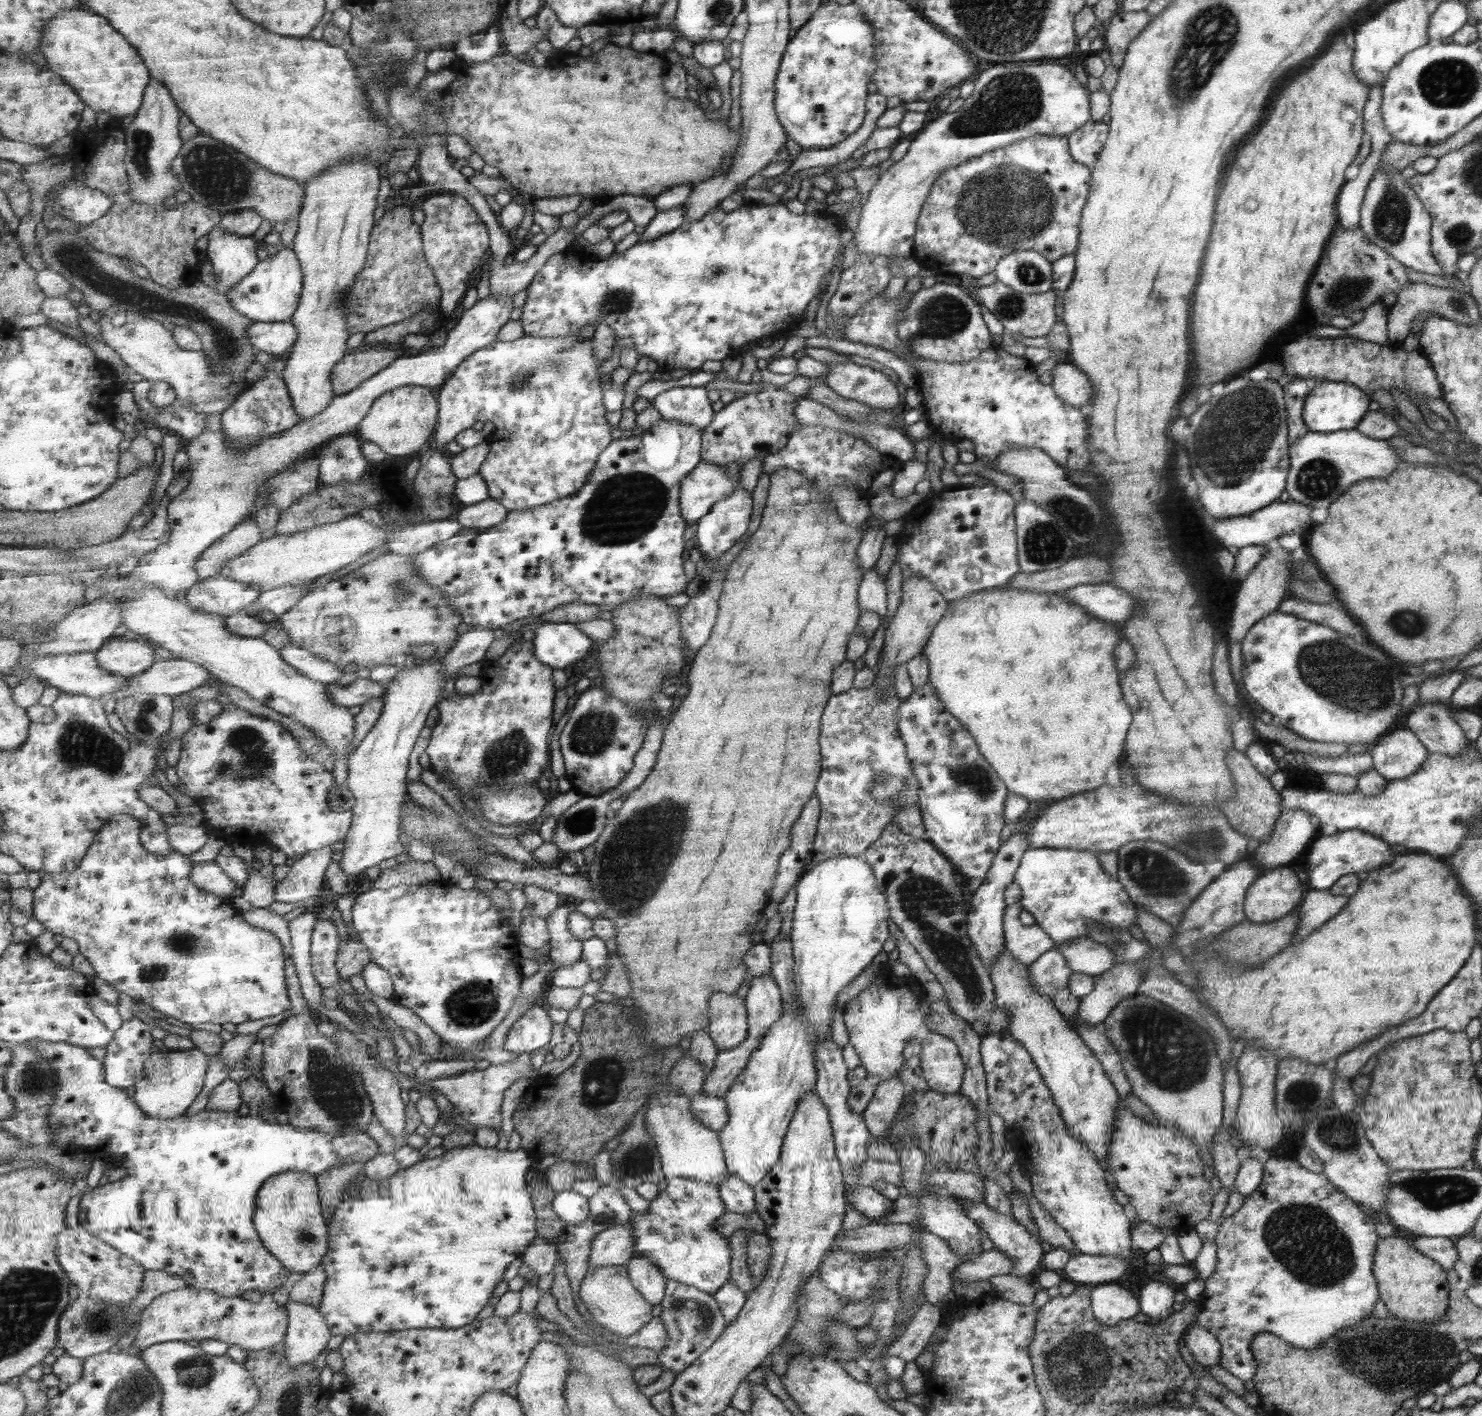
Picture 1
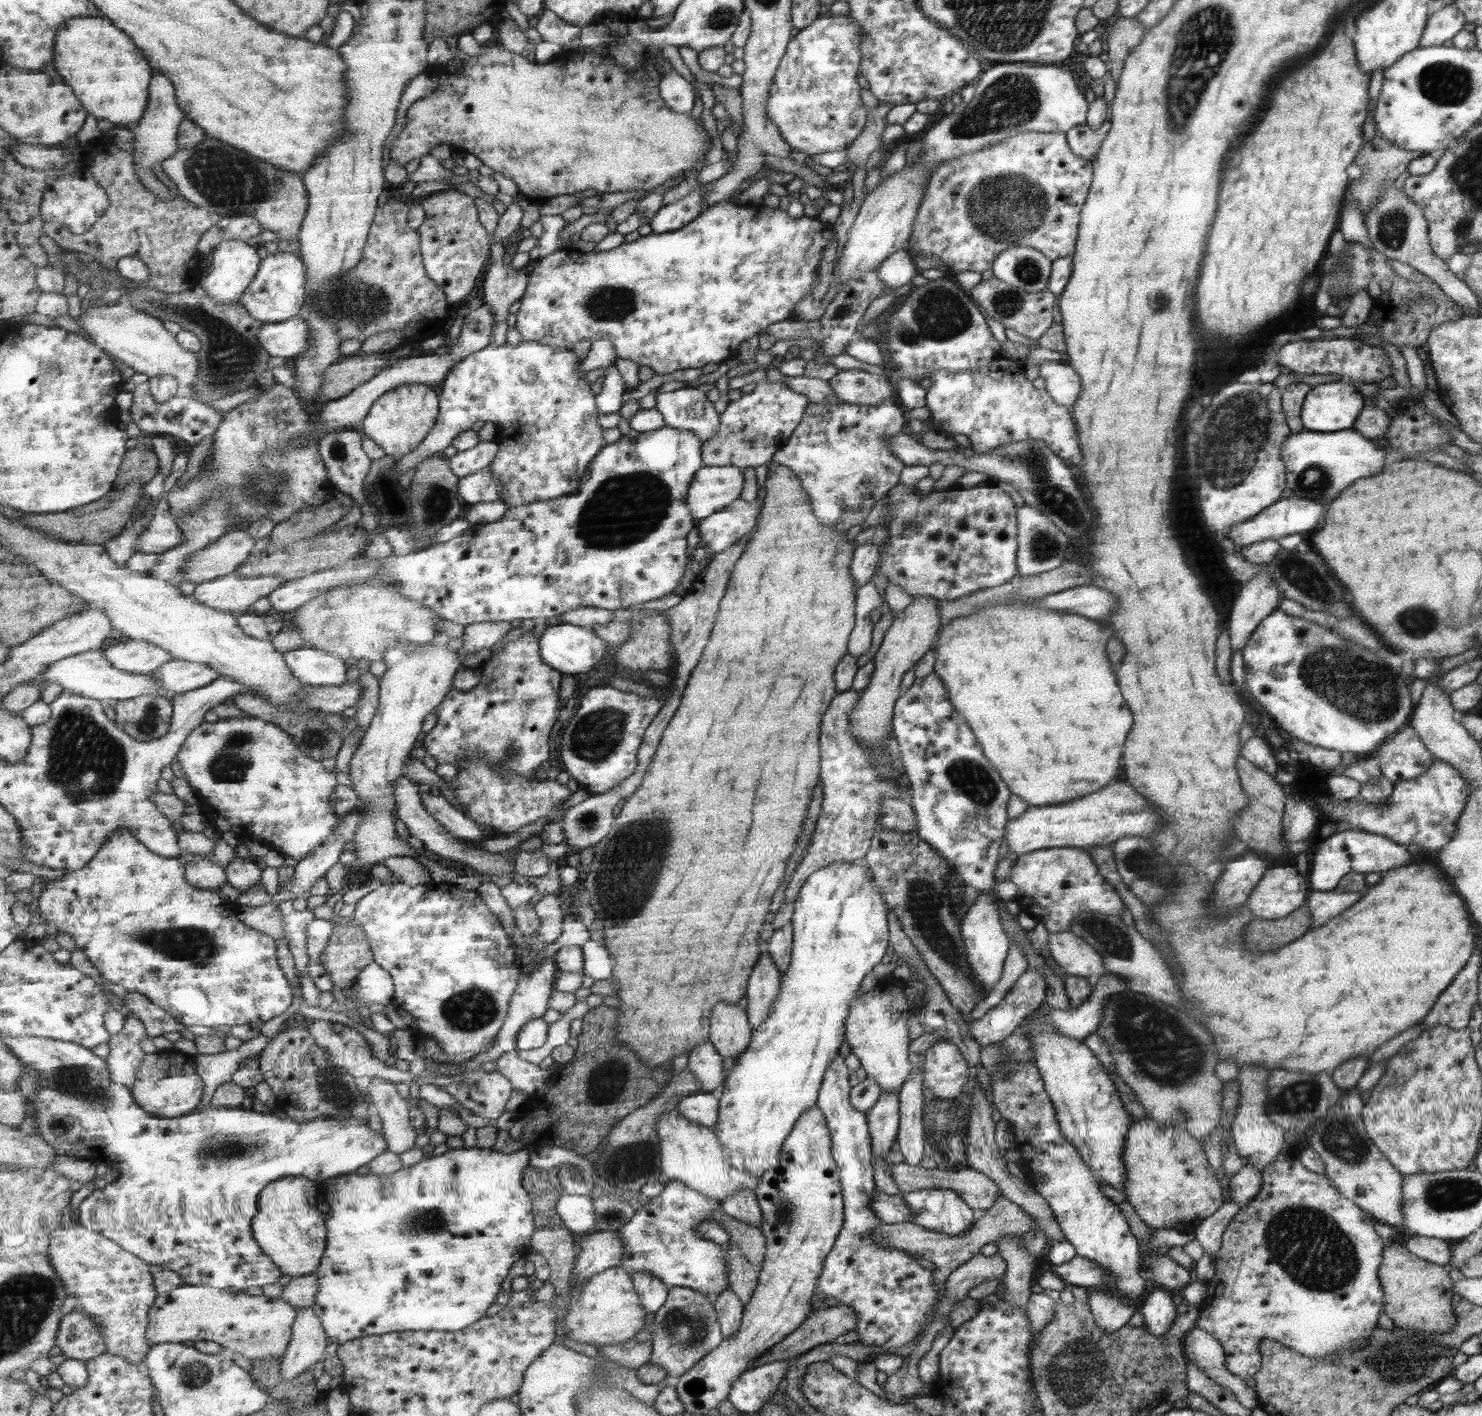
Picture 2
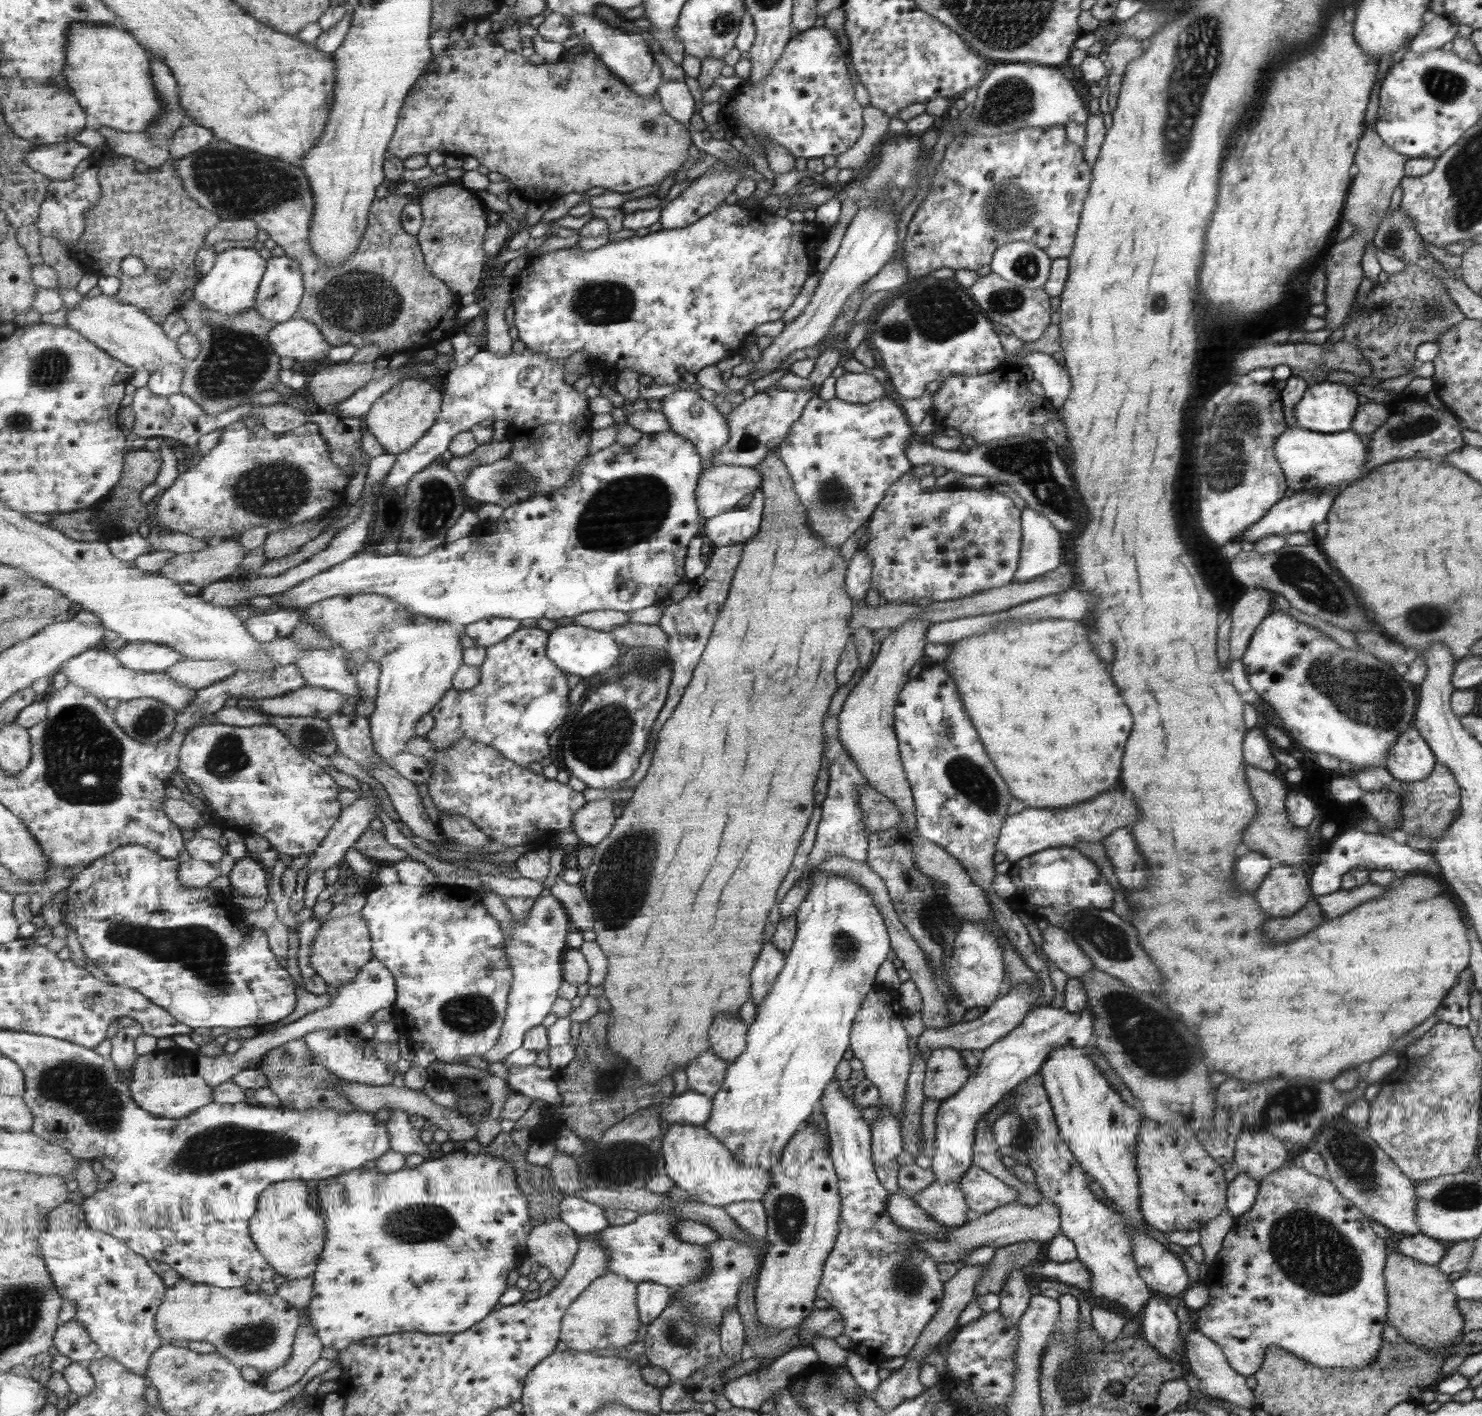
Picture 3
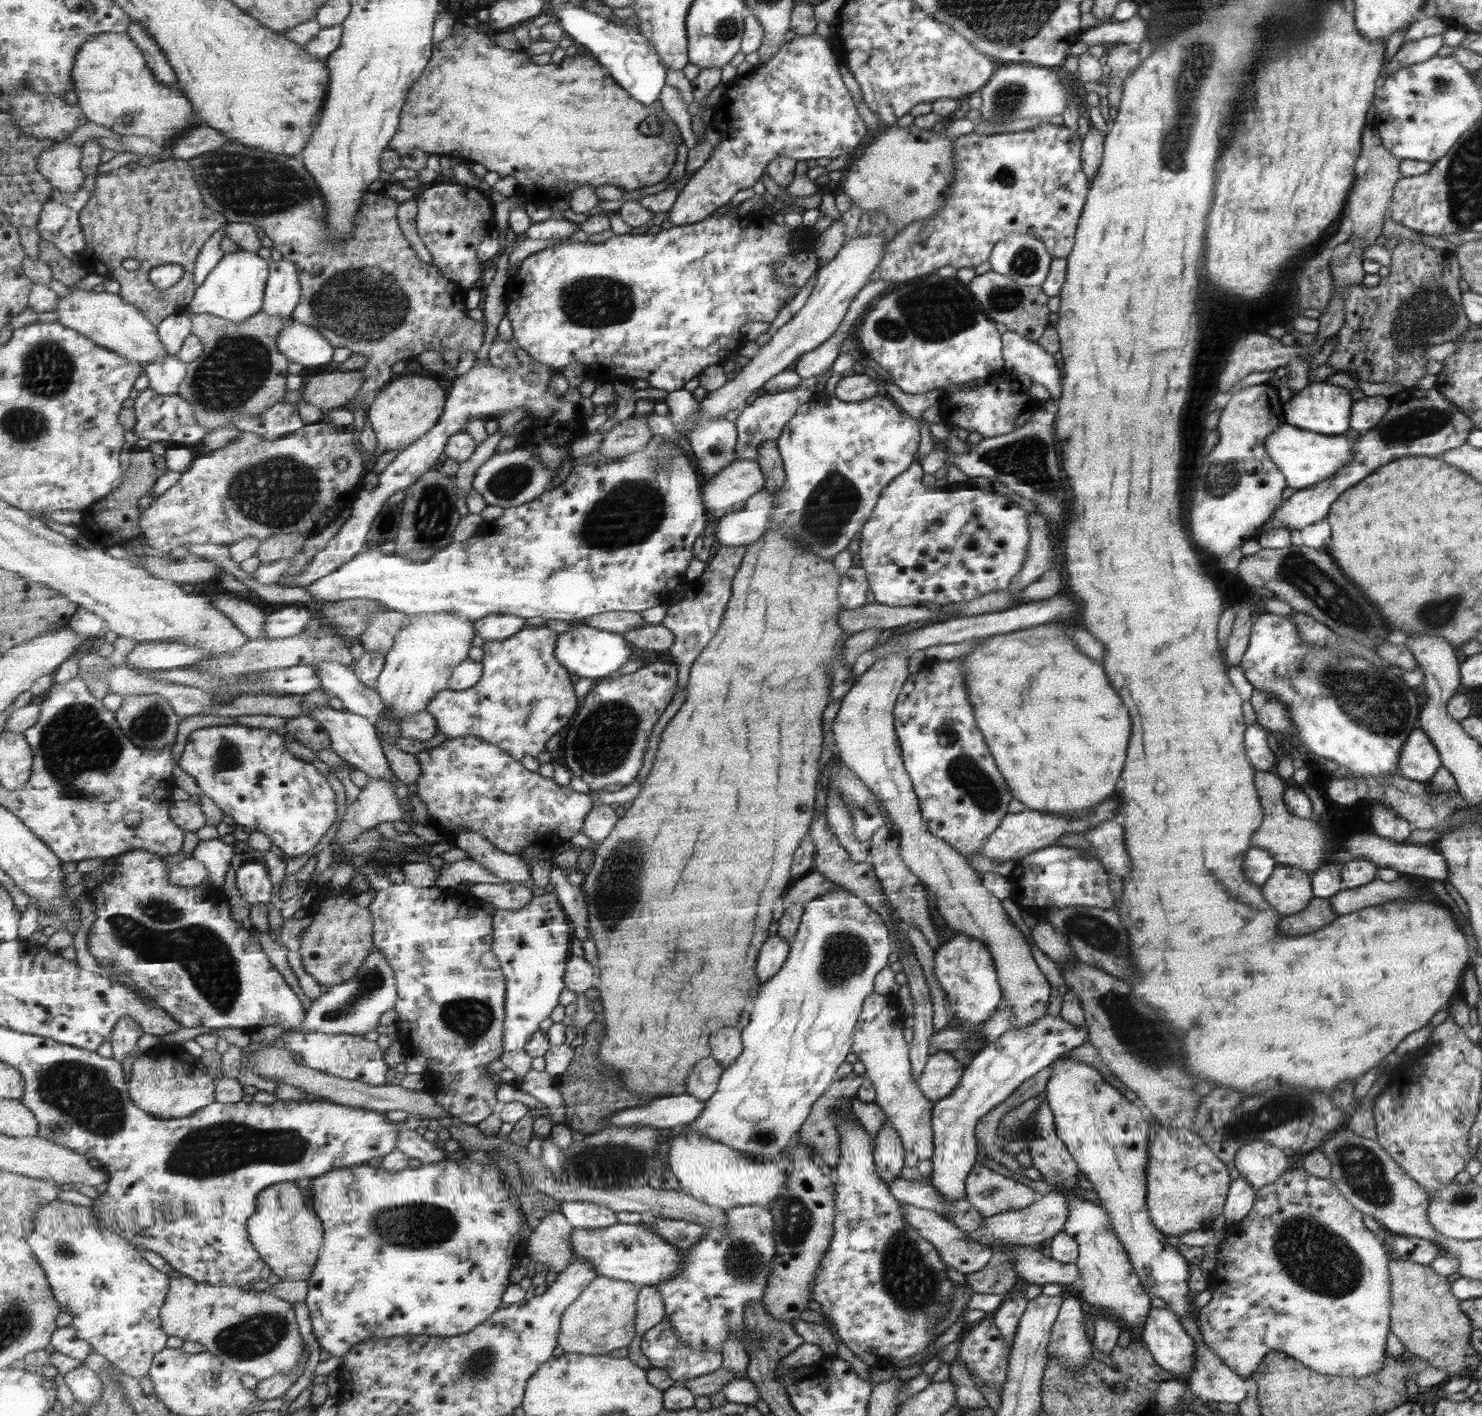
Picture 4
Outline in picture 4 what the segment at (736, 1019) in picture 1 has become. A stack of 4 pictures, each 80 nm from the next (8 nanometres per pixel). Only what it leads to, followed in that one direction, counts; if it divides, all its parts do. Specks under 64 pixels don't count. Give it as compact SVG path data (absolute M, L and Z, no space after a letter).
M734 1026L719 1028L709 1038L709 1046L711 1046L710 1055L726 1069L742 1053L744 1048L742 1033Z

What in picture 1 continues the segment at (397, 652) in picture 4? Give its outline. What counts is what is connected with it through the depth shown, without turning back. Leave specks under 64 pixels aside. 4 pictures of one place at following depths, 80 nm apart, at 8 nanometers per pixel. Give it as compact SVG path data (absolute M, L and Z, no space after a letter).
M429 662L421 668L413 668L411 670L403 670L395 682L389 684L389 692L385 694L385 710L381 718L377 721L375 728L358 744L355 749L355 754L349 760L350 775L348 778L349 790L355 795L356 803L352 808L354 814L354 821L352 822L351 832L347 833L346 841L344 842L344 849L342 851L342 859L339 862L340 867L346 877L355 878L367 870L379 866L383 860L395 858L399 854L405 854L405 847L399 842L400 826L402 824L402 806L408 795L408 780L407 772L409 772L409 758L413 754L415 742L421 736L423 726L426 726L429 713L435 705L439 704L439 696L445 688L444 674L442 668L445 662Z

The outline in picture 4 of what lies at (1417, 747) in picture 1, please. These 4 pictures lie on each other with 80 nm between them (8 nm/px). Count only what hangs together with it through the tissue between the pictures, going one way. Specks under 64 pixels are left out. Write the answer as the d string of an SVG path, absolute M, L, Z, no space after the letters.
M1413 729L1398 750L1396 772L1415 782L1427 782L1441 766L1441 759L1425 731Z

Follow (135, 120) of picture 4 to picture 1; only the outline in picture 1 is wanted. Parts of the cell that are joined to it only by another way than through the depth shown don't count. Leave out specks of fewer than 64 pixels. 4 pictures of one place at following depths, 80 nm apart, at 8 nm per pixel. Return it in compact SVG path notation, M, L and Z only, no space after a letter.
M69 9L63 14L57 14L49 24L42 38L42 54L47 58L47 64L55 74L63 74L87 106L97 112L105 111L111 118L135 116L143 104L146 86L151 82L150 68L143 62L139 51L115 29L111 22L91 10Z

